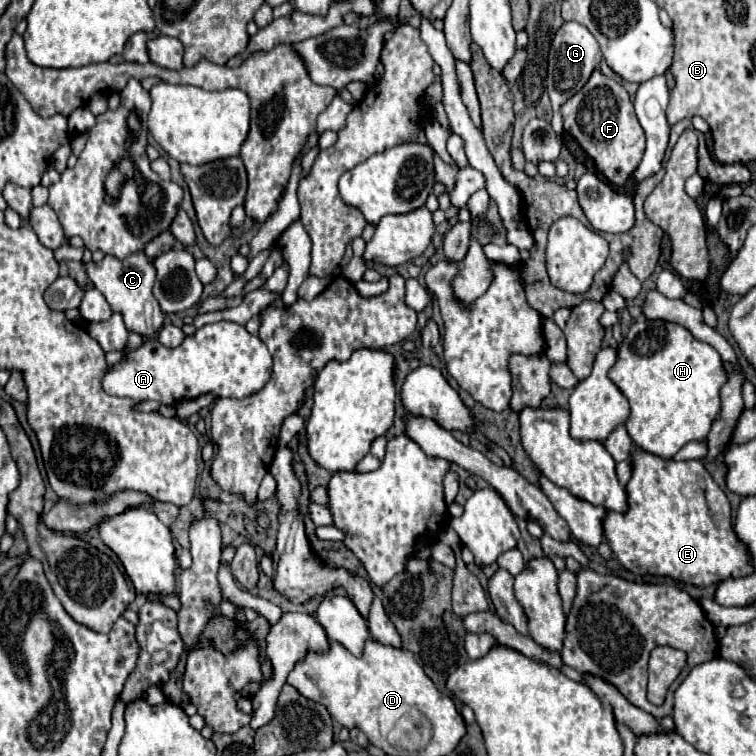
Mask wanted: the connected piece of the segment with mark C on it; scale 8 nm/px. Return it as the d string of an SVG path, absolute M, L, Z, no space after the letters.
M135 252L125 260L117 260L115 256L105 256L99 264L89 262L89 264L83 264L83 268L87 270L93 286L105 296L111 310L123 316L123 322L129 332L135 332L143 338L151 338L155 332L163 328L165 312L161 310L161 306L157 304L157 298L153 296L157 270L153 268L153 260L149 260L149 256L145 256L143 252Z

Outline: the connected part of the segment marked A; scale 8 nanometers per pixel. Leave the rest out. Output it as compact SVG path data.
M217 322L201 326L193 336L187 336L179 348L165 348L157 340L143 340L143 346L135 352L127 350L127 358L109 368L103 378L103 388L113 396L127 396L131 400L157 400L161 404L177 406L185 398L197 398L201 394L213 394L215 398L245 398L253 392L259 392L271 376L271 356L259 336L253 336L245 326L235 322Z

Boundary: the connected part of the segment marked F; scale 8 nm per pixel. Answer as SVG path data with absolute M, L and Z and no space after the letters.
M597 68L591 74L589 82L581 88L581 92L561 106L561 116L565 132L569 132L579 142L579 146L595 160L597 170L613 186L623 186L639 166L646 145L643 128L635 118L633 102L627 90Z

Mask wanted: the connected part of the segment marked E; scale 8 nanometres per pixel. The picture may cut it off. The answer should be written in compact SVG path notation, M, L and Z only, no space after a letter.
M635 448L631 460L633 460L633 476L627 484L629 510L625 514L607 512L605 518L605 538L613 550L613 556L629 572L641 576L643 574L667 576L691 586L711 586L729 578L743 578L753 574L747 546L737 538L731 526L729 500L725 492L713 482L709 472L705 488L705 466L701 464L701 460L675 462L643 452L641 448Z

